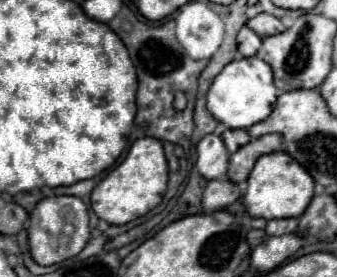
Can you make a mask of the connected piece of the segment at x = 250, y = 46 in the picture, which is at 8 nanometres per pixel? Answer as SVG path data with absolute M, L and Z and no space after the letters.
M243 26L237 34L237 44L239 44L239 52L243 56L255 56L255 52L261 48L261 38L253 30Z

